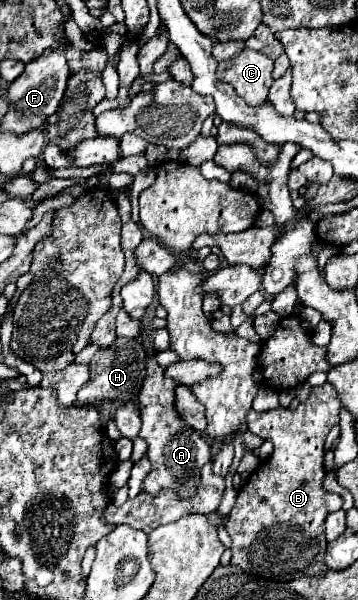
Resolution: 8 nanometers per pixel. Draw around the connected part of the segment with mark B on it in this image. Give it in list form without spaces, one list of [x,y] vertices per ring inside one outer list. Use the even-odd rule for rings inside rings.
[[[330,383],[322,387],[312,387],[312,395],[300,403],[296,409],[274,409],[274,411],[250,411],[246,415],[248,427],[252,433],[260,435],[262,439],[270,439],[274,443],[274,453],[270,459],[262,461],[260,467],[248,477],[244,487],[240,489],[236,503],[230,515],[220,519],[220,513],[208,513],[206,519],[210,525],[218,527],[220,523],[232,537],[232,563],[242,567],[246,573],[270,579],[270,581],[294,581],[312,575],[324,575],[328,571],[324,563],[326,551],[326,537],[324,537],[324,519],[328,513],[338,511],[342,507],[342,497],[324,491],[322,481],[326,477],[324,469],[324,441],[328,431],[340,423],[340,401],[338,393]]]

